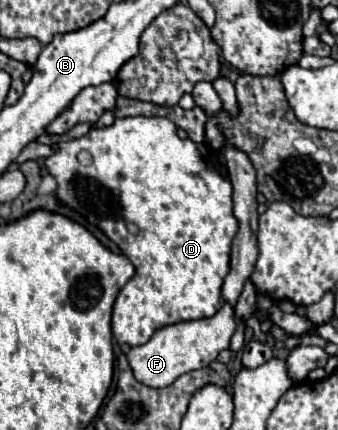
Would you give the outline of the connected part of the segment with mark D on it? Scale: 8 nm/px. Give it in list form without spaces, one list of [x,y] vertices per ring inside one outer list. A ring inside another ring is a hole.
[[[124,117],[124,119],[116,119],[110,127],[104,129],[90,129],[84,137],[74,139],[74,141],[64,141],[54,145],[56,153],[52,157],[46,159],[46,167],[48,171],[56,177],[58,187],[56,187],[56,195],[62,203],[70,205],[72,209],[76,209],[80,215],[84,215],[92,225],[98,225],[124,253],[126,257],[130,257],[130,261],[136,267],[136,275],[130,279],[130,289],[122,289],[116,297],[114,303],[114,311],[112,311],[112,333],[116,337],[116,341],[120,345],[144,345],[154,331],[158,331],[160,327],[166,325],[174,325],[180,321],[190,321],[190,319],[202,319],[202,317],[212,317],[220,307],[222,307],[222,295],[220,295],[220,287],[224,277],[230,271],[230,247],[232,247],[232,239],[238,231],[238,219],[234,217],[232,211],[232,185],[222,179],[222,175],[218,173],[212,157],[210,157],[210,147],[202,143],[202,147],[190,139],[180,139],[176,133],[176,125],[172,125],[170,119],[166,117]]]

